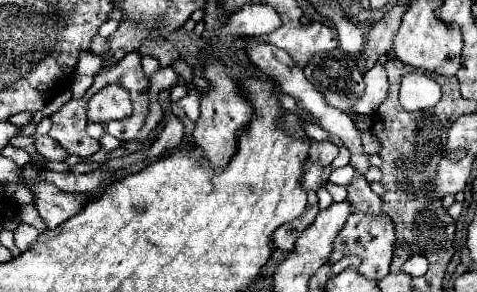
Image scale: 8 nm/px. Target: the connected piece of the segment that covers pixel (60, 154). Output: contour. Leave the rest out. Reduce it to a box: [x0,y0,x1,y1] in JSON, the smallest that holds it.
[34,136,70,162]

